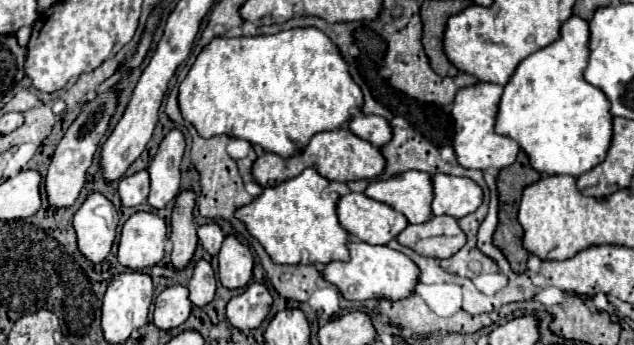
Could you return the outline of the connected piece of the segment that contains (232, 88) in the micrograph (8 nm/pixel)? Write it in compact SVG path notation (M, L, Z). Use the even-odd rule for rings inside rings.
M298 27L276 35L212 39L212 43L198 55L186 79L180 83L178 103L184 119L196 127L200 137L210 139L216 135L230 135L288 159L302 153L316 133L346 127L354 109L364 105L364 97L336 43L332 43L320 29Z

